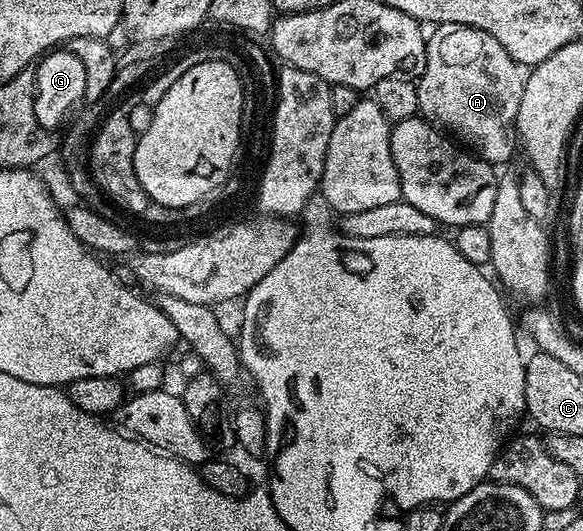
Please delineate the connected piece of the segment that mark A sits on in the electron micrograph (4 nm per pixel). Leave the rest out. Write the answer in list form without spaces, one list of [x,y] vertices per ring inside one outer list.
[[[469,25],[436,26],[427,39],[427,64],[418,76],[419,115],[435,128],[453,134],[485,162],[499,166],[518,148],[516,118],[525,75],[502,44]]]

